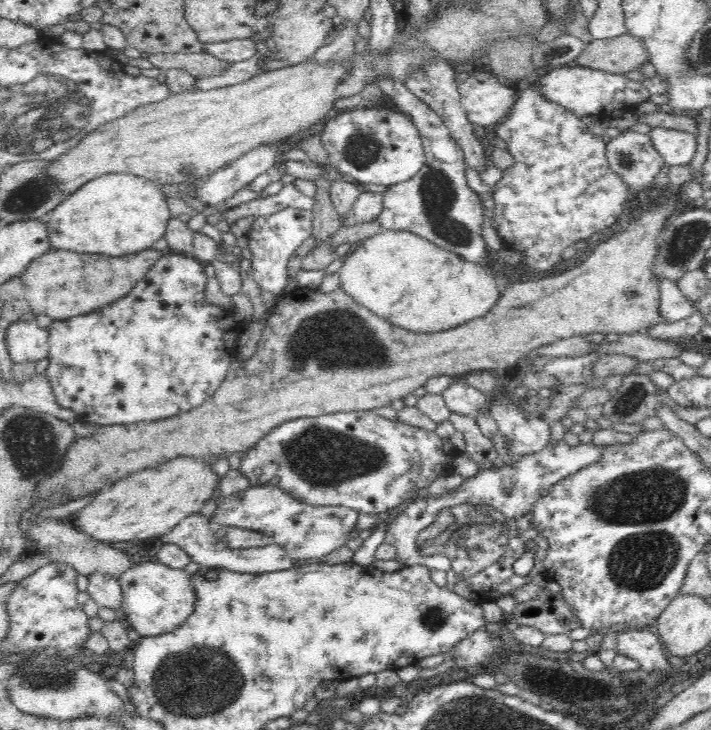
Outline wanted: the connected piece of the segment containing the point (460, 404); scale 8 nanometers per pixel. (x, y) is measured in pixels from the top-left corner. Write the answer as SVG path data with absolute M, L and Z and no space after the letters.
M456 381L443 393L446 407L451 412L468 416L478 416L488 406L488 395L472 388L462 381Z

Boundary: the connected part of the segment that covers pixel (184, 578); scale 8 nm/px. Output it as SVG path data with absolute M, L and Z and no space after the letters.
M153 559L136 563L117 579L122 591L121 608L125 612L125 624L136 630L139 636L158 636L172 632L184 624L194 610L196 593L191 575L184 569L176 570Z

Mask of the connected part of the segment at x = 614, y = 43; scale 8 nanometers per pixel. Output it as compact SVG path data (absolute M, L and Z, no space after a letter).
M624 34L616 38L593 39L589 42L574 64L626 75L627 72L638 70L649 61L646 47L635 36Z

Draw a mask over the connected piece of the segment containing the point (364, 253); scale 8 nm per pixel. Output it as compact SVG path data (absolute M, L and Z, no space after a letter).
M383 230L365 238L342 262L339 287L375 315L412 332L456 328L490 312L500 298L501 287L484 266L468 262L410 231Z

